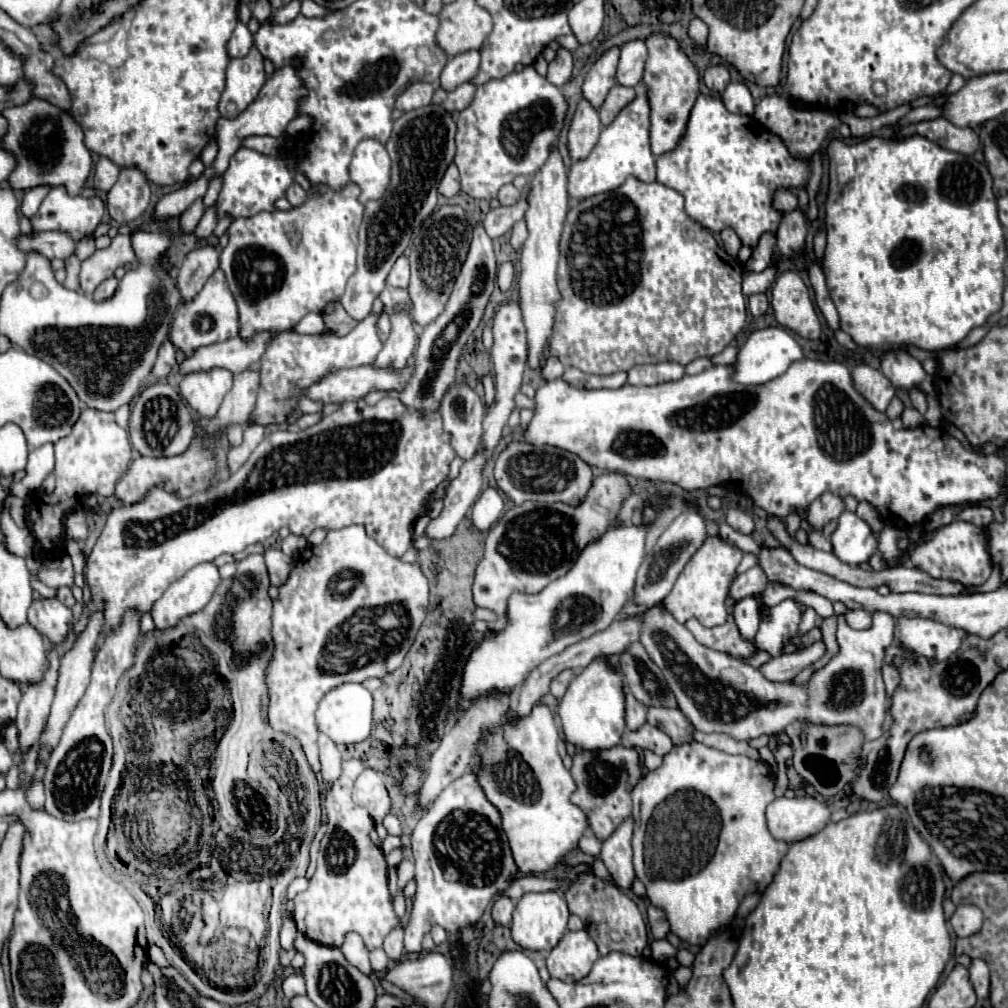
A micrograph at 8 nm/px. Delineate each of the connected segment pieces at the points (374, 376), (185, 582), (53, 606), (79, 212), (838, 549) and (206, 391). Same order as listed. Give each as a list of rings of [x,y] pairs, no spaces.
[[[372,366],[336,370],[336,372],[328,372],[326,376],[322,376],[320,382],[310,384],[304,390],[304,394],[310,400],[322,402],[322,404],[358,400],[374,390],[380,390],[380,392],[400,390],[410,378],[410,374],[412,374],[412,368],[406,368],[402,372],[376,370]]]
[[[204,562],[172,582],[162,598],[152,606],[150,614],[156,630],[174,628],[182,618],[200,612],[212,598],[220,580],[218,568],[212,562]]]
[[[36,600],[28,610],[28,622],[52,644],[58,644],[70,634],[72,612],[60,600]]]
[[[52,188],[30,222],[36,232],[66,232],[74,242],[80,242],[94,232],[94,228],[102,222],[104,212],[106,206],[98,196],[72,198],[66,188]]]
[[[842,512],[836,532],[832,534],[832,554],[850,564],[868,562],[868,558],[876,552],[878,538],[870,530],[870,526],[860,520],[854,512]]]
[[[214,368],[208,372],[192,372],[182,378],[180,394],[182,398],[200,414],[214,416],[224,396],[232,388],[232,372]]]

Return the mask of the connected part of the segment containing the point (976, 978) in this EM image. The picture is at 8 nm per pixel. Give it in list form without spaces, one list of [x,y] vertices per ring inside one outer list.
[[[972,960],[970,962],[970,982],[974,986],[974,992],[978,996],[978,1000],[984,1000],[988,998],[988,988],[990,988],[990,970],[988,970],[988,964],[984,960]]]

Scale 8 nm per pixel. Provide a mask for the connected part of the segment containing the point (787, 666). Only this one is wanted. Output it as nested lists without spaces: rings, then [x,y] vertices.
[[[820,640],[820,642],[814,642],[812,646],[804,648],[802,652],[792,652],[792,654],[782,654],[782,656],[770,658],[758,670],[770,682],[786,682],[786,680],[792,680],[796,674],[800,674],[810,664],[814,664],[816,660],[820,660],[824,654],[826,654],[826,646]]]

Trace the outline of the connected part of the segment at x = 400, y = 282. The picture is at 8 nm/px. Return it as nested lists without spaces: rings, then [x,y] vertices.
[[[400,256],[388,274],[388,284],[396,288],[406,288],[410,280],[410,264],[406,256]]]

